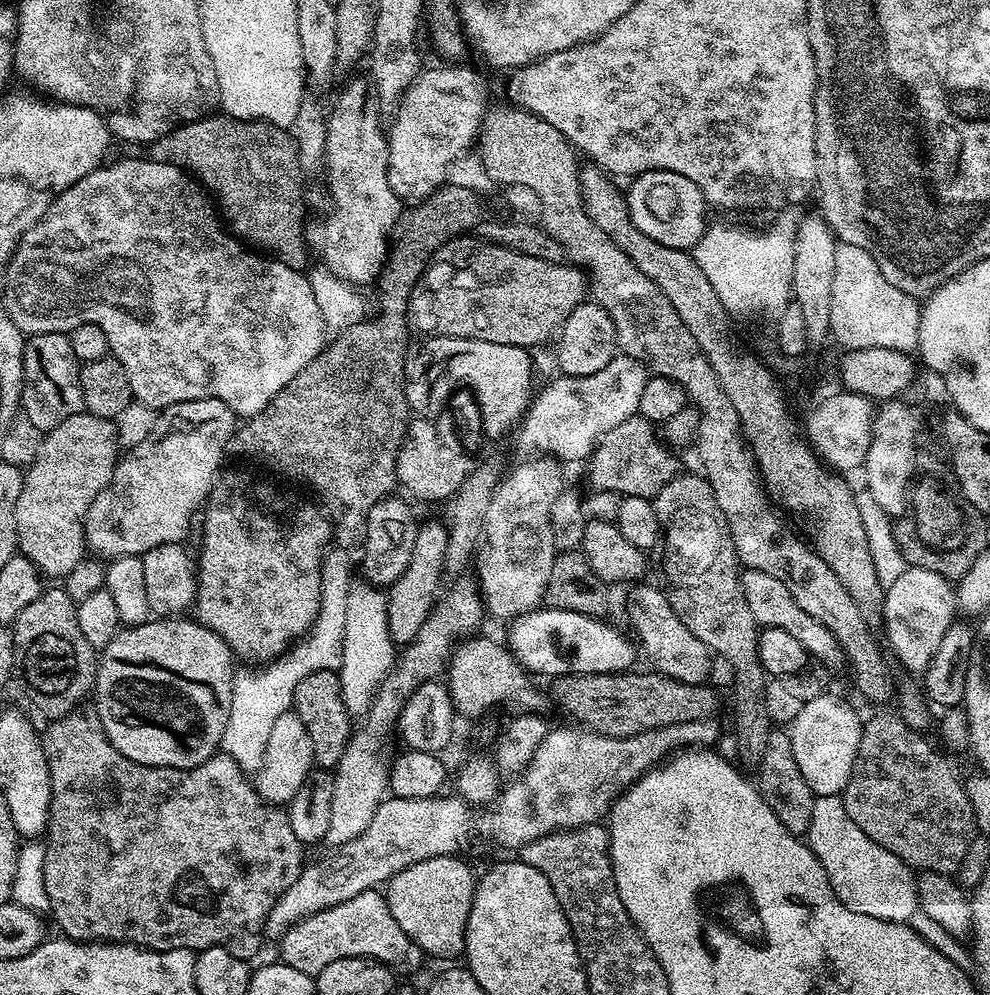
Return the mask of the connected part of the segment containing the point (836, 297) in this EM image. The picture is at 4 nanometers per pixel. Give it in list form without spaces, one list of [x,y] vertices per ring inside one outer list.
[[[837,243],[834,252],[830,334],[843,349],[913,351],[920,325],[920,309],[919,301],[915,297],[898,290],[883,278],[878,264],[866,250],[852,243]]]

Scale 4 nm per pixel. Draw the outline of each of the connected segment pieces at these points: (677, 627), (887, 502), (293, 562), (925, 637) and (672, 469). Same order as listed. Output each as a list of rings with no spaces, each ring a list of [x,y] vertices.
[[[636,582],[627,589],[628,592],[628,618],[633,628],[640,635],[639,647],[642,656],[649,660],[651,667],[657,673],[677,679],[678,682],[690,684],[703,684],[707,681],[712,665],[713,653],[690,630],[686,630],[686,622],[674,614],[668,597],[655,583]]]
[[[897,398],[895,400],[885,400],[875,409],[872,418],[872,437],[870,438],[870,450],[866,450],[866,458],[864,459],[864,466],[862,475],[864,475],[864,484],[867,495],[874,498],[874,502],[878,502],[878,506],[882,506],[882,510],[886,510],[886,514],[893,518],[899,518],[909,511],[910,508],[910,485],[913,483],[914,475],[912,471],[916,468],[916,416],[915,411],[903,399]]]
[[[232,472],[228,477],[221,479],[219,483],[213,487],[207,501],[206,507],[202,512],[202,520],[204,516],[204,537],[200,540],[200,560],[198,556],[198,575],[196,577],[196,602],[194,605],[194,619],[197,624],[201,624],[204,628],[209,628],[214,630],[214,634],[218,634],[224,640],[224,644],[228,648],[229,652],[235,654],[237,657],[240,656],[244,660],[256,660],[252,662],[271,662],[277,657],[280,657],[285,652],[287,652],[294,642],[299,641],[301,638],[304,638],[308,635],[308,632],[311,630],[312,624],[315,622],[315,619],[318,618],[319,608],[320,608],[320,571],[323,568],[324,556],[327,555],[330,549],[330,545],[333,543],[332,538],[332,521],[327,515],[315,503],[312,504],[303,504],[300,500],[295,500],[292,496],[287,496],[284,492],[279,492],[272,484],[263,484],[260,480],[251,480],[244,472]]]
[[[905,567],[898,579],[883,589],[884,632],[896,660],[908,672],[922,674],[930,666],[938,645],[957,619],[956,589],[953,581],[934,574],[934,570]]]
[[[634,415],[626,418],[620,426],[615,426],[609,433],[601,437],[593,448],[590,459],[587,461],[588,466],[588,488],[593,492],[615,492],[617,496],[646,496],[655,498],[670,482],[678,475],[676,468],[677,453],[669,449],[664,443],[657,425],[651,424],[646,418]]]

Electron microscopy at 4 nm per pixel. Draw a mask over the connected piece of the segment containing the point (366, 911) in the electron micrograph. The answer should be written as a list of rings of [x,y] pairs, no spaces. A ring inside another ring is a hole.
[[[380,890],[354,894],[350,902],[338,902],[338,906],[310,914],[292,925],[287,934],[279,937],[278,944],[279,959],[283,963],[294,966],[294,970],[302,970],[302,974],[313,978],[326,970],[330,962],[338,962],[338,958],[347,956],[373,956],[375,960],[389,965],[397,974],[416,972],[420,963],[425,963],[426,960],[424,951],[408,937],[402,926],[398,926],[398,922],[394,922],[387,895]]]

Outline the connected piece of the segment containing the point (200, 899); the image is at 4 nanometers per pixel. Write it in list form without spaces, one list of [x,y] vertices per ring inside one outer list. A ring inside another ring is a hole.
[[[95,712],[92,722],[84,724],[86,728],[94,728],[92,732],[80,732],[80,734],[66,734],[64,736],[64,746],[60,746],[60,750],[56,754],[50,756],[50,752],[46,754],[46,762],[50,766],[50,786],[52,793],[50,794],[50,810],[48,811],[48,830],[46,839],[43,841],[45,850],[45,866],[43,867],[43,877],[45,879],[46,894],[49,895],[49,906],[47,911],[51,915],[54,922],[66,922],[66,924],[90,924],[90,926],[114,926],[114,928],[68,928],[63,935],[70,940],[78,940],[81,942],[123,942],[126,944],[139,944],[142,948],[152,948],[155,952],[165,952],[166,950],[182,950],[183,948],[191,948],[199,950],[202,948],[225,948],[230,950],[230,954],[234,954],[238,958],[246,961],[253,959],[252,955],[260,948],[260,936],[264,932],[264,924],[268,920],[270,910],[278,902],[278,898],[282,898],[282,894],[286,894],[286,890],[290,890],[290,886],[294,886],[294,882],[298,882],[298,878],[304,873],[306,867],[306,859],[304,860],[305,845],[300,843],[300,839],[294,835],[294,829],[290,827],[290,818],[287,811],[279,804],[270,804],[267,800],[263,800],[256,792],[253,781],[240,769],[238,762],[234,762],[234,758],[230,758],[227,754],[217,754],[211,756],[206,763],[198,765],[196,768],[189,768],[185,776],[172,776],[172,784],[180,784],[180,796],[184,796],[184,808],[188,808],[188,844],[184,844],[184,848],[156,848],[152,846],[152,838],[146,840],[144,828],[136,826],[136,808],[140,808],[142,804],[142,784],[138,772],[150,772],[150,766],[134,762],[130,758],[126,758],[118,750],[114,750],[114,746],[110,742],[110,738],[106,734],[106,730],[100,721],[100,715]],[[156,850],[156,862],[152,864],[152,860],[146,862],[146,854],[152,854]],[[156,874],[156,920],[144,920],[144,928],[116,928],[116,926],[126,926],[126,924],[134,924],[136,914],[146,914],[142,912],[142,890],[146,892],[148,882],[154,880],[152,876]]]

